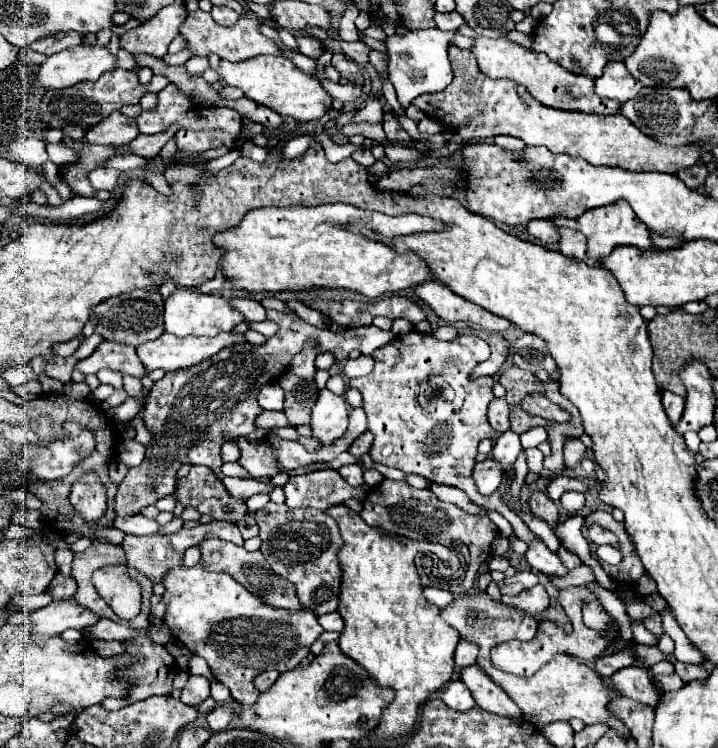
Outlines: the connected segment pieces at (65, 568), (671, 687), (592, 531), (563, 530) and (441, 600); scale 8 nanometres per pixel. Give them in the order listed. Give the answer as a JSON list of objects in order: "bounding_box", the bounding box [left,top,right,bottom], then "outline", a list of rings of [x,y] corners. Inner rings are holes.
[{"bounding_box":[55,549,73,574],"outline":[[[58,549],[55,553],[55,562],[58,571],[62,574],[71,574],[71,563],[73,560],[73,552],[68,549]]]},{"bounding_box":[658,674,686,692],"outline":[[[670,674],[670,676],[664,676],[664,678],[658,678],[660,680],[660,684],[662,684],[662,688],[664,688],[664,692],[666,691],[676,691],[678,688],[682,688],[686,682],[684,680],[680,680],[678,676],[674,676],[674,674]]]},{"bounding_box":[588,524,620,548],"outline":[[[592,524],[592,526],[588,528],[588,538],[590,538],[590,542],[594,542],[596,546],[610,544],[610,546],[614,546],[614,548],[620,548],[618,538],[616,538],[612,532],[608,532],[608,530],[604,530],[602,526],[598,526],[598,524]]]},{"bounding_box":[556,516,616,590],"outline":[[[572,516],[572,518],[568,518],[566,522],[562,522],[562,524],[558,526],[558,530],[556,530],[556,536],[558,536],[560,544],[562,544],[564,548],[568,548],[570,552],[574,552],[574,554],[582,560],[582,564],[586,564],[586,566],[594,572],[594,580],[596,580],[602,588],[616,590],[616,582],[606,576],[606,572],[602,570],[600,562],[590,556],[590,550],[588,550],[588,548],[584,548],[582,524],[584,524],[584,518],[582,518],[582,516]]]},{"bounding_box":[424,588,454,608],"outline":[[[424,588],[424,596],[432,602],[432,604],[438,604],[440,608],[446,608],[454,602],[454,596],[446,590],[436,590],[436,588]]]}]

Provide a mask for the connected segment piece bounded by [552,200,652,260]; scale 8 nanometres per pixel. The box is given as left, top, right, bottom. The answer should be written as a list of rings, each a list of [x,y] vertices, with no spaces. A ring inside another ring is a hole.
[[[618,200],[618,202],[602,206],[602,208],[590,208],[576,220],[554,218],[552,222],[580,230],[588,238],[588,256],[592,256],[596,260],[604,258],[606,254],[610,254],[614,250],[614,246],[622,246],[622,244],[630,244],[630,246],[636,246],[640,250],[650,250],[652,248],[648,226],[638,220],[638,216],[634,214],[634,210],[628,206],[626,200]]]

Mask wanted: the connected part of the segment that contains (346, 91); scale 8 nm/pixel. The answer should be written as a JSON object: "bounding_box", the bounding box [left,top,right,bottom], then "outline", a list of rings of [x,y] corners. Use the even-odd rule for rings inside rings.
{"bounding_box":[314,62,364,104],"outline":[[[316,62],[314,72],[316,72],[316,78],[320,80],[320,84],[324,86],[324,90],[326,90],[334,100],[340,100],[340,102],[344,102],[344,104],[354,104],[356,98],[360,98],[360,96],[364,94],[362,88],[356,88],[356,86],[352,86],[352,84],[342,86],[342,84],[330,82],[330,80],[324,76],[324,66],[322,66],[320,62]]]}

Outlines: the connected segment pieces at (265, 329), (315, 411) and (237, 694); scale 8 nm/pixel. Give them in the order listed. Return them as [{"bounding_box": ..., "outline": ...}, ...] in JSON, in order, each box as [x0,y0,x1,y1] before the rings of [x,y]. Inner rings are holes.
[{"bounding_box":[250,320,279,338],"outline":[[[265,320],[262,322],[250,322],[250,329],[257,331],[267,338],[270,338],[276,334],[276,330],[279,329],[278,325],[272,321]]]},{"bounding_box":[310,388,348,446],"outline":[[[328,388],[320,390],[318,402],[312,408],[312,420],[310,420],[310,428],[312,428],[312,438],[316,438],[320,442],[320,446],[328,446],[334,440],[338,440],[348,426],[348,402],[330,392]]]},{"bounding_box":[162,564,324,732],"outline":[[[200,564],[194,568],[178,566],[178,570],[170,570],[162,582],[166,586],[162,600],[168,606],[164,622],[170,626],[174,638],[208,662],[212,676],[228,686],[232,694],[232,704],[216,706],[214,712],[206,716],[212,732],[224,730],[234,712],[256,704],[260,692],[252,680],[260,672],[272,668],[288,672],[296,668],[300,660],[308,656],[312,642],[324,632],[314,614],[306,610],[276,610],[262,602],[262,598],[250,594],[228,574],[206,572]]]}]

